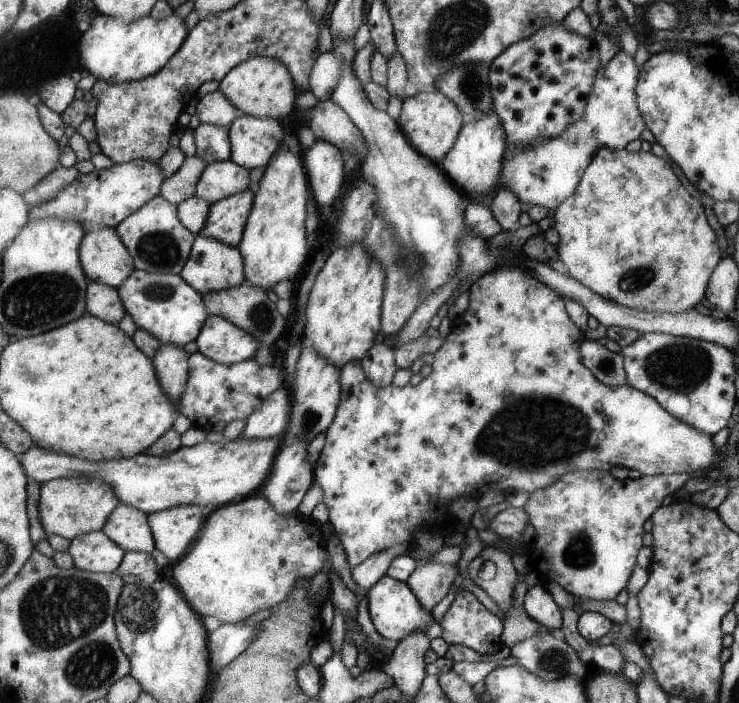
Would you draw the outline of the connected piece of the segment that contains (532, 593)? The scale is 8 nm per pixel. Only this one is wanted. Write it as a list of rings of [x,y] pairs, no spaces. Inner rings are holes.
[[[536,584],[525,592],[525,599],[521,606],[524,614],[549,631],[559,630],[561,627],[562,610],[553,602],[544,585]]]

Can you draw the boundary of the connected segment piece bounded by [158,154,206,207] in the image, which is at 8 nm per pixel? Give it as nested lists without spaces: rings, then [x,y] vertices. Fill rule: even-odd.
[[[196,154],[186,157],[184,165],[176,173],[164,178],[158,196],[177,207],[183,200],[194,195],[195,184],[205,166],[206,163]]]

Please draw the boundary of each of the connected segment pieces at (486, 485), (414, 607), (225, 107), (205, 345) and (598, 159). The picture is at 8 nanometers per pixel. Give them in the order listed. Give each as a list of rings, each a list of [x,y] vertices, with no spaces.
[[[498,267],[496,270],[489,272],[487,275],[484,275],[480,280],[473,282],[469,285],[469,305],[467,310],[463,314],[459,315],[456,319],[453,319],[451,322],[451,329],[447,334],[446,339],[442,340],[441,346],[438,347],[438,350],[432,352],[433,362],[431,362],[431,372],[425,376],[425,378],[416,378],[412,382],[405,384],[403,387],[395,387],[393,384],[389,384],[385,387],[374,386],[367,376],[364,374],[363,368],[360,366],[359,360],[356,362],[349,362],[347,365],[344,365],[340,370],[339,384],[340,384],[340,403],[336,407],[335,417],[333,418],[332,424],[324,431],[324,446],[320,451],[320,456],[317,458],[317,461],[314,463],[312,468],[313,474],[313,484],[318,484],[321,486],[321,494],[323,498],[321,501],[325,505],[327,512],[329,513],[328,522],[333,527],[335,535],[339,539],[339,543],[343,547],[345,552],[345,559],[349,564],[349,567],[360,564],[364,562],[369,556],[376,554],[377,552],[387,551],[388,549],[393,549],[394,547],[405,547],[406,545],[412,543],[411,541],[411,532],[417,530],[421,527],[432,528],[435,530],[436,527],[443,527],[450,519],[448,507],[452,501],[456,501],[461,497],[467,497],[470,499],[477,499],[486,493],[503,493],[505,495],[516,493],[516,492],[527,492],[529,494],[534,491],[545,489],[547,486],[553,485],[553,482],[556,482],[561,476],[569,472],[579,471],[579,470],[599,470],[599,471],[611,471],[614,467],[622,467],[629,471],[636,471],[641,473],[641,475],[671,475],[672,473],[689,473],[691,476],[698,474],[703,474],[709,468],[717,468],[715,464],[719,464],[719,460],[723,458],[723,454],[719,454],[719,450],[713,447],[712,440],[708,435],[704,433],[697,432],[693,430],[692,427],[686,426],[683,422],[680,422],[679,419],[675,419],[672,415],[669,415],[655,399],[650,398],[648,395],[642,394],[640,391],[629,387],[626,383],[619,384],[618,386],[608,386],[603,385],[601,382],[598,382],[593,377],[593,374],[581,364],[579,348],[580,345],[584,342],[585,338],[583,332],[575,323],[572,322],[568,316],[568,312],[565,312],[565,302],[556,294],[555,291],[551,291],[547,286],[544,286],[543,283],[539,283],[536,279],[530,278],[527,274],[524,274],[524,271],[521,271],[518,267]]]
[[[384,575],[373,586],[367,588],[366,598],[371,623],[381,639],[394,641],[397,644],[412,633],[422,633],[429,640],[440,637],[441,628],[433,619],[432,612],[419,602],[406,582]]]
[[[219,90],[196,100],[196,115],[201,123],[228,127],[236,121],[239,114],[233,102]]]
[[[209,315],[196,339],[201,355],[223,365],[254,357],[257,340],[227,319]]]
[[[601,149],[584,171],[584,175],[574,192],[568,198],[565,198],[565,201],[561,202],[560,206],[557,206],[554,211],[554,224],[552,228],[559,235],[559,243],[556,245],[556,251],[559,261],[563,263],[569,276],[576,282],[582,283],[592,292],[599,294],[604,300],[615,302],[615,304],[629,309],[656,314],[678,314],[685,312],[685,310],[694,309],[695,304],[703,298],[703,294],[706,294],[705,286],[708,286],[707,280],[710,278],[709,274],[712,274],[712,271],[720,263],[721,250],[719,250],[719,242],[717,242],[715,232],[711,230],[711,226],[705,220],[705,214],[703,214],[703,208],[701,208],[699,200],[695,200],[681,186],[681,182],[677,180],[677,176],[671,172],[671,168],[661,158],[653,156],[650,152],[639,151],[631,154],[625,150]]]

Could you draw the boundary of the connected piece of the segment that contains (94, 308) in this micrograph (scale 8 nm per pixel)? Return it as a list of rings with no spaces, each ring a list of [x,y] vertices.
[[[94,281],[89,282],[86,314],[99,318],[102,322],[117,324],[126,313],[115,287]]]

